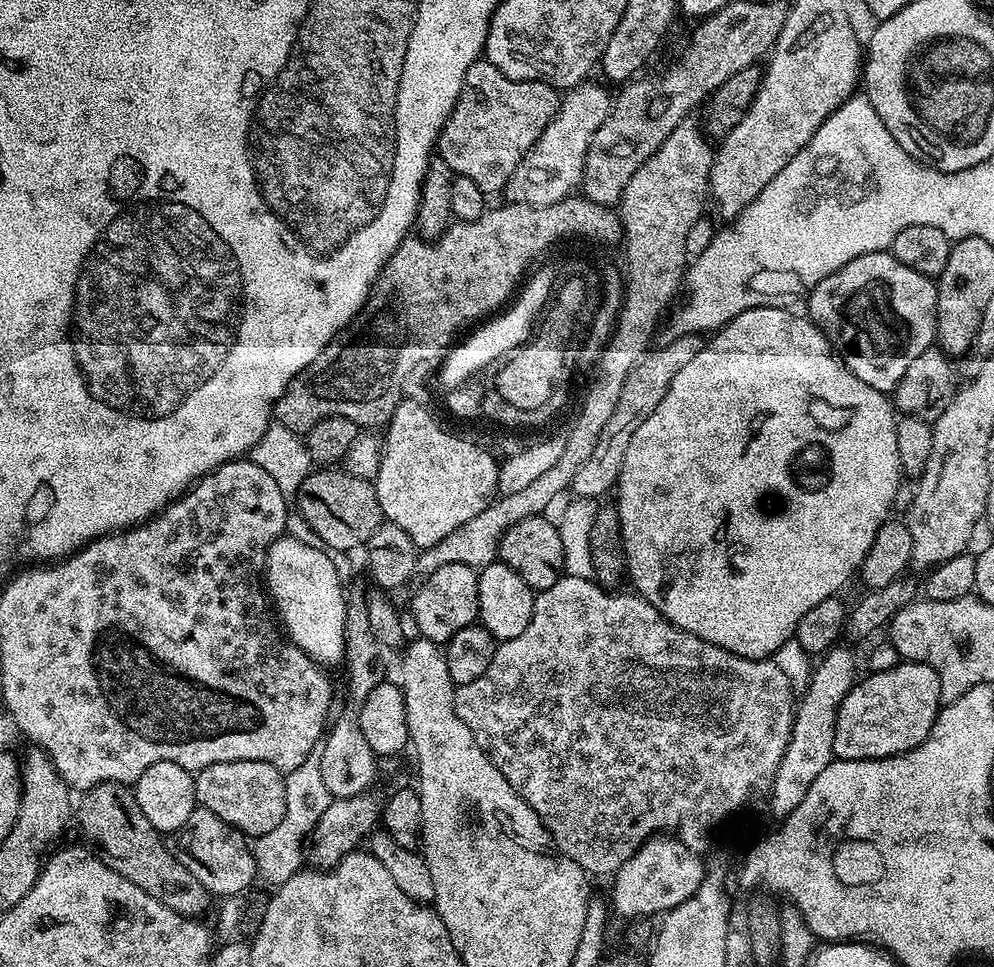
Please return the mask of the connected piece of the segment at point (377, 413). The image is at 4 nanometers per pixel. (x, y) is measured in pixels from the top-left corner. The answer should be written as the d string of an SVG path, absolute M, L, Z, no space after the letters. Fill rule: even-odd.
M573 194L567 196L564 200L554 202L550 206L538 206L537 208L534 206L526 206L525 204L509 204L507 202L501 203L501 205L501 208L496 208L493 212L492 209L485 210L482 215L473 220L461 220L452 223L437 240L405 238L398 246L398 250L394 250L392 257L385 262L384 269L378 274L376 281L372 283L372 290L368 293L368 301L361 306L359 314L357 314L345 328L340 329L336 339L326 345L318 354L318 358L314 358L314 362L310 362L310 366L306 366L297 374L294 380L290 381L287 390L284 391L284 395L277 400L274 416L279 424L299 434L306 434L314 426L318 426L318 422L322 422L326 418L334 418L335 416L350 418L357 426L364 430L379 429L379 424L380 427L387 425L388 419L392 417L394 410L399 406L402 397L405 395L408 379L419 369L416 367L418 367L419 364L426 363L427 360L433 360L433 362L443 360L449 349L453 347L454 341L461 335L460 328L465 327L464 329L467 329L469 326L483 321L489 314L503 309L505 305L513 299L518 285L525 279L526 273L529 271L528 263L530 263L535 256L542 255L559 236L589 236L589 238L592 239L589 241L602 242L598 240L605 240L606 243L604 244L608 246L611 246L610 244L614 243L615 240L617 243L622 236L619 215L617 215L609 205L596 204L583 194ZM392 340L404 340L404 348L400 348L400 344L392 344Z

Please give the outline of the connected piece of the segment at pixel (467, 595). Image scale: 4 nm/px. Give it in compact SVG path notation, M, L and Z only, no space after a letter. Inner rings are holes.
M450 564L434 570L434 574L423 577L419 583L420 589L412 596L412 620L423 639L444 646L458 630L466 630L466 626L477 623L480 614L477 569Z

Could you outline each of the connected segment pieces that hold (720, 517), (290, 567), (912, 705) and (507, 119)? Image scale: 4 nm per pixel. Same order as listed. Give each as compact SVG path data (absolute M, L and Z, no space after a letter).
M751 308L738 314L719 329L709 339L713 340L709 344L707 341L700 351L694 354L694 358L690 358L690 362L686 362L686 366L682 366L682 370L678 370L678 374L674 374L674 382L670 382L670 390L666 390L666 398L662 398L662 402L658 402L654 414L650 414L650 418L646 418L646 422L642 422L642 426L638 426L634 438L630 438L630 446L626 446L626 459L622 462L620 478L614 489L614 497L616 496L614 507L620 519L620 533L625 541L624 562L627 575L630 580L632 576L632 584L636 587L633 589L643 600L653 604L674 626L710 642L722 650L751 660L766 660L775 657L778 646L789 643L795 637L796 627L802 614L806 614L811 608L818 606L818 602L822 602L822 598L837 595L841 591L839 588L851 576L859 573L860 563L864 561L870 550L870 542L874 542L874 534L878 534L884 521L889 519L891 512L888 511L891 510L892 503L896 500L896 491L900 488L900 480L902 481L902 469L898 458L898 434L896 433L898 416L894 411L893 401L885 393L874 390L874 386L866 386L866 382L862 382L862 378L858 378L842 363L839 355L834 351L832 343L820 333L819 327L803 315L800 316L795 316L788 308Z
M287 534L273 542L264 560L263 581L266 591L278 613L279 623L293 644L321 666L338 665L345 659L345 624L347 622L346 591L340 585L340 572L323 547L306 545Z
M901 662L895 664L890 670L882 670L881 672L868 672L863 678L857 679L850 694L846 694L846 698L842 698L842 706L838 710L838 718L834 726L834 757L837 760L877 760L878 758L890 758L891 756L901 756L903 752L914 750L914 746L918 746L930 734L930 730L936 721L936 715L939 714L942 701L940 699L940 679L938 674L934 674L934 670L925 664L913 664L911 662Z
M487 58L475 60L466 70L460 96L440 131L438 154L457 176L470 178L486 194L499 193L510 174L538 142L560 104L557 89L537 80L511 80Z

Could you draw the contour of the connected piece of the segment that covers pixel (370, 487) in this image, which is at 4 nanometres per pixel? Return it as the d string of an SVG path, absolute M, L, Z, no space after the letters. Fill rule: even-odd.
M336 466L312 470L296 492L295 503L298 513L313 528L321 545L333 553L348 552L359 544L360 547L367 545L370 534L374 534L374 530L378 530L384 520L378 506L375 483L358 478Z

